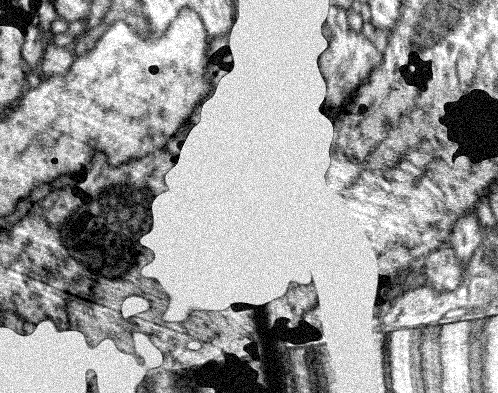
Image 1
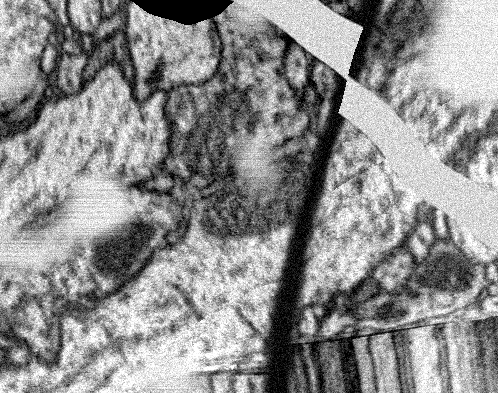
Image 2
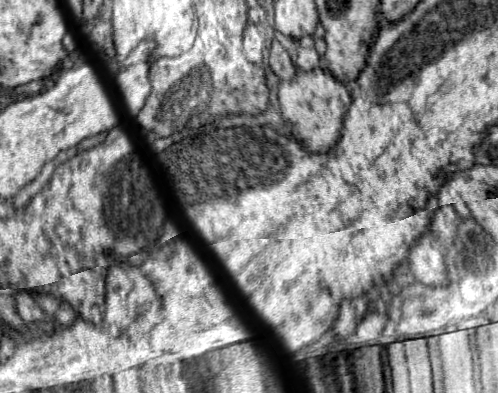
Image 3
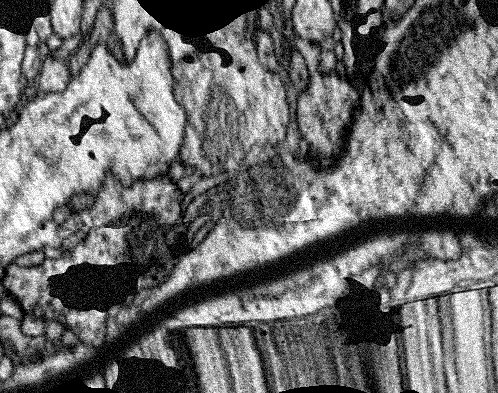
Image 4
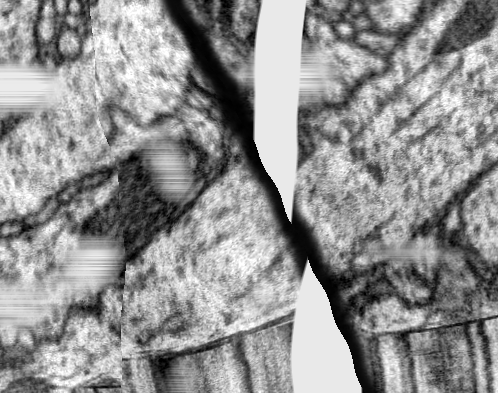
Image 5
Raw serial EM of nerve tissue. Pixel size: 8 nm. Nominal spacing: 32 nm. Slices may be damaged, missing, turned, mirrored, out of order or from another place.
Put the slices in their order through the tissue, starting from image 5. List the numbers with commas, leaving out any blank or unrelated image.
5, 1, 4, 3, 2

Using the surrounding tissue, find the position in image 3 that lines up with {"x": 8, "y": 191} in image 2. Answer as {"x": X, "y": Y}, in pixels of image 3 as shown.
{"x": 28, "y": 135}

